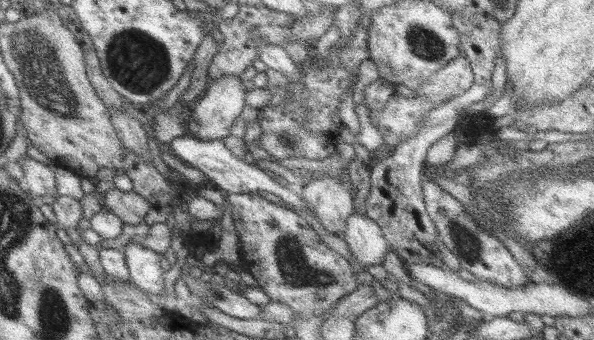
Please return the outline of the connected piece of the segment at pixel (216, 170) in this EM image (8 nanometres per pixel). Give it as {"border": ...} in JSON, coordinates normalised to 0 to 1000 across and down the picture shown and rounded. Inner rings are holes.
{"border":[[[305,400],[288,412],[288,421],[278,429],[288,459],[295,459],[305,476],[330,494],[347,524],[352,547],[369,559],[379,579],[386,568],[431,568],[436,559],[461,571],[495,615],[503,615],[524,632],[520,615],[510,603],[505,579],[490,565],[483,550],[473,550],[465,532],[460,532],[448,509],[428,485],[416,482],[402,471],[387,450],[375,426],[374,412],[328,412],[328,406]]]}

